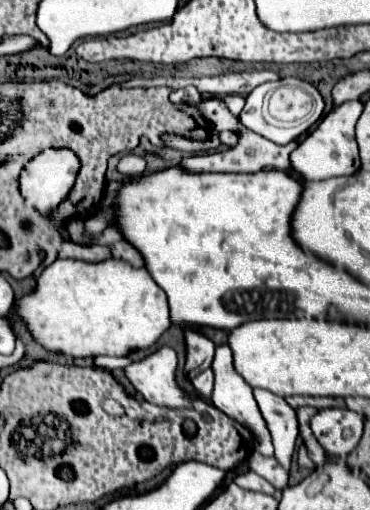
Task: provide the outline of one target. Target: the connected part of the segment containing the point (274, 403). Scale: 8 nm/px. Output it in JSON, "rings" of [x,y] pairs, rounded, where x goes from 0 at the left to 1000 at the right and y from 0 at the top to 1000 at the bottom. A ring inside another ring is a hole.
{"rings":[[[684,763],[689,786],[722,825],[722,837],[738,857],[743,900],[759,908],[770,924],[786,920],[786,900],[797,884],[797,865],[808,853],[797,806],[776,794],[776,786],[722,763]]]}

